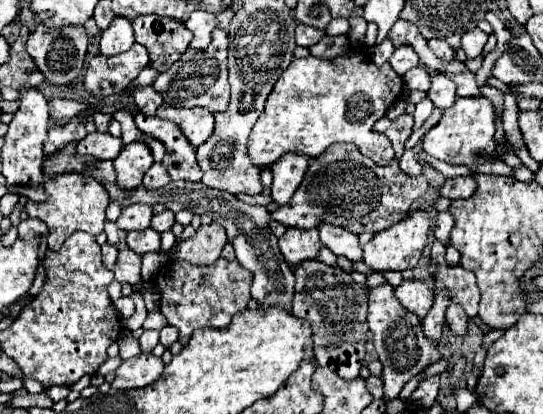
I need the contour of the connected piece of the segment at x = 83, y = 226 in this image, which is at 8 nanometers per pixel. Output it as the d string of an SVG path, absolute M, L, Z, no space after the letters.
M70 172L70 174L60 174L54 180L46 182L44 188L46 188L46 200L42 204L28 202L26 212L30 218L40 218L42 222L46 222L50 250L60 250L64 238L68 238L78 230L84 230L92 236L98 236L100 232L104 232L106 208L110 204L110 196L104 190L104 186L100 186L100 182L84 174Z

